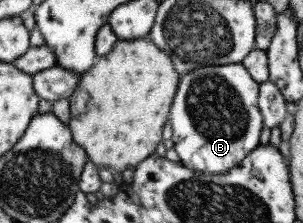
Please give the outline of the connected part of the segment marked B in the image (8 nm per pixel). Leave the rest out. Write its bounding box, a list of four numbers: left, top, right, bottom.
[171,63,268,175]

